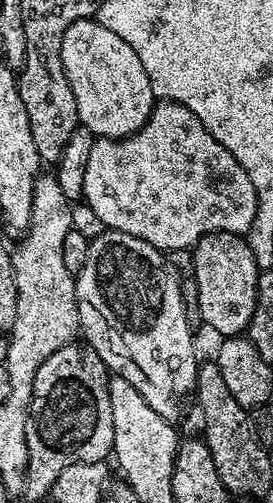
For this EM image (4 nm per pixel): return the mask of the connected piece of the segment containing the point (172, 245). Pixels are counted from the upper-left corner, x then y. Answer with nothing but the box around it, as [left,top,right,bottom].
[82,100,256,252]

